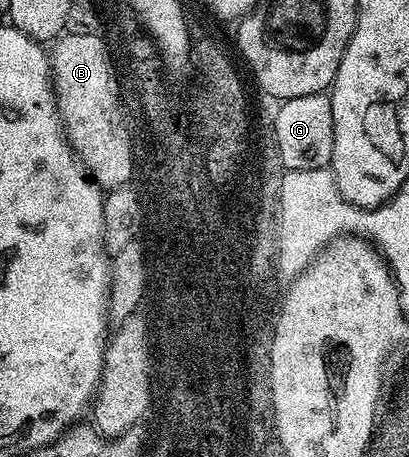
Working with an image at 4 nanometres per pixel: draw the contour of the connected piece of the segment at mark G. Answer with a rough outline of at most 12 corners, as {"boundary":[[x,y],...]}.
{"boundary":[[300,95],[274,113],[283,170],[325,169],[332,103]]}

